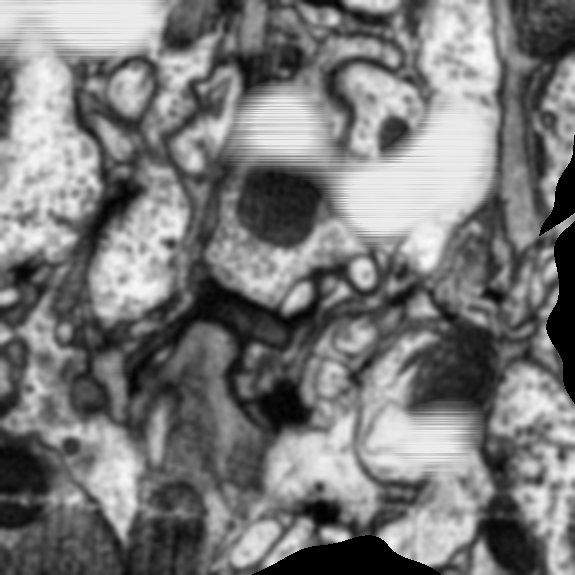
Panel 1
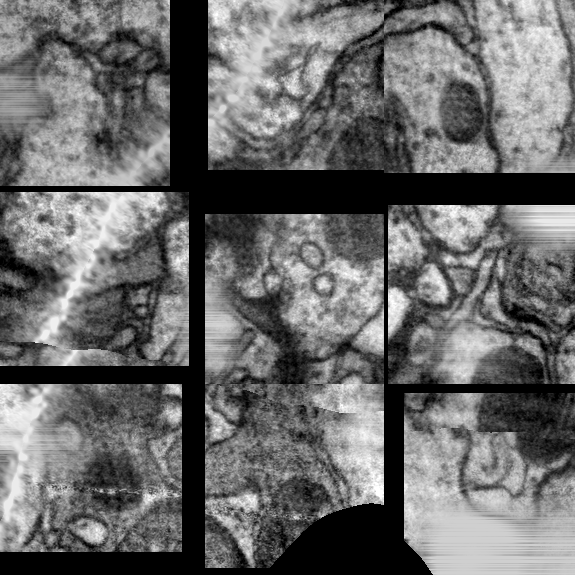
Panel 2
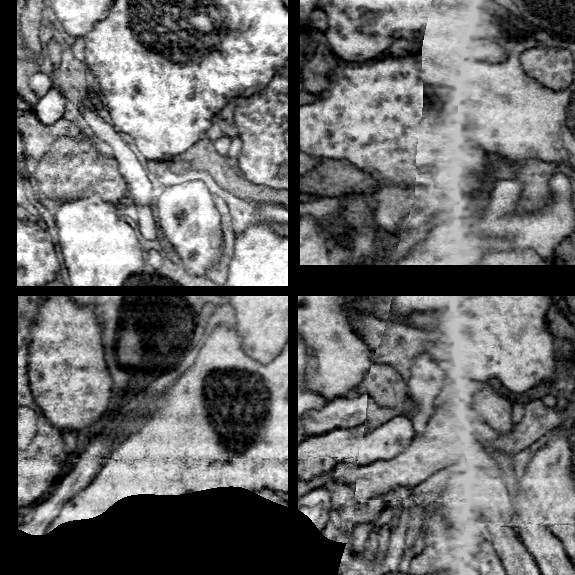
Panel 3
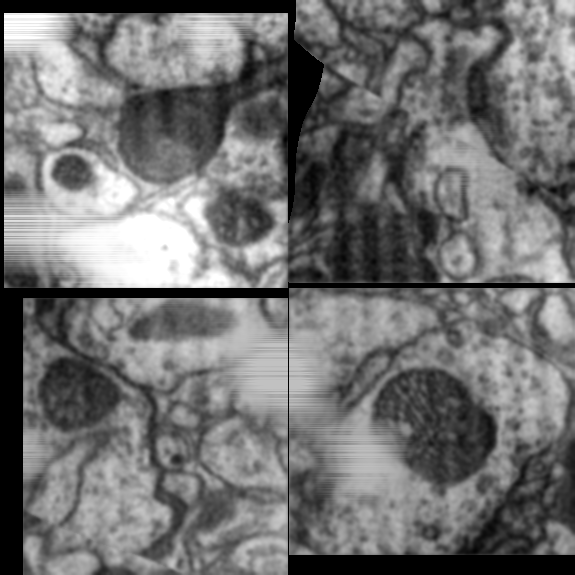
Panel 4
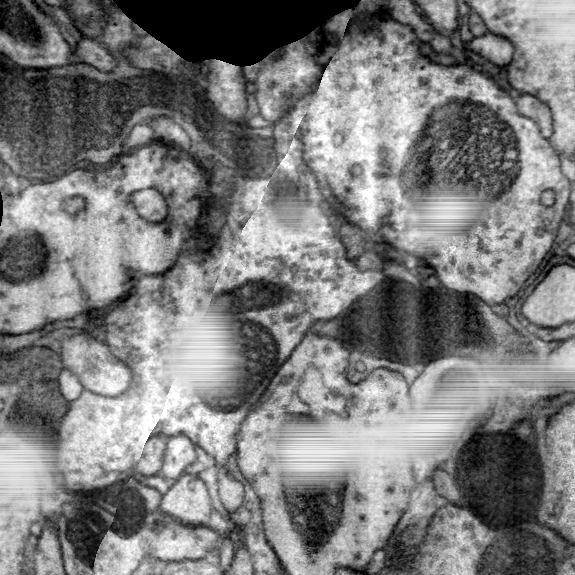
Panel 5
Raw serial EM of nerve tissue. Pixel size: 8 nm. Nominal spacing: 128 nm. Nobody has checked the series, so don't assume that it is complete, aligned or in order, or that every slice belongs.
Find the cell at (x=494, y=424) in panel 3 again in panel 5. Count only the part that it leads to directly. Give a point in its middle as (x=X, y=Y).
(x=150, y=462)

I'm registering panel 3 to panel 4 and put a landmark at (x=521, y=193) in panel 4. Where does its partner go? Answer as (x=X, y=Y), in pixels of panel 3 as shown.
(x=481, y=121)

